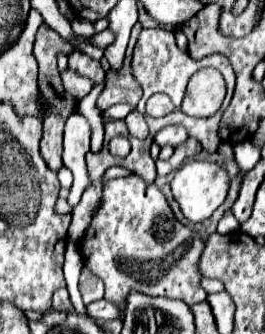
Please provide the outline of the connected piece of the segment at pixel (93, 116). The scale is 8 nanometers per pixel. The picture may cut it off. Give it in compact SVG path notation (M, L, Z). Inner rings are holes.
M106 81L100 85L95 85L91 92L79 101L77 106L78 113L83 115L91 125L92 135L90 148L94 153L100 151L104 140L102 112L97 108L96 101L105 85Z

